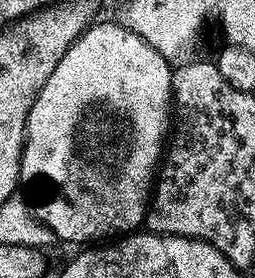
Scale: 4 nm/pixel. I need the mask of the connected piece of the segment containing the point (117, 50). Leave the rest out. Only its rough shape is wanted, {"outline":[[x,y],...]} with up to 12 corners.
{"outline":[[94,22],[27,118],[20,183],[58,241],[132,234],[174,69]]}

